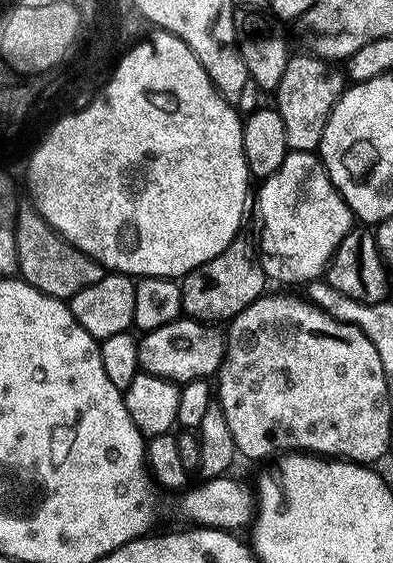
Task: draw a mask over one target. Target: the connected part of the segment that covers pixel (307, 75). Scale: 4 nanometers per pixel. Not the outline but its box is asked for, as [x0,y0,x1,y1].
[277,59,348,154]

